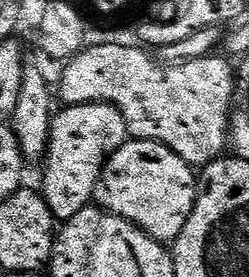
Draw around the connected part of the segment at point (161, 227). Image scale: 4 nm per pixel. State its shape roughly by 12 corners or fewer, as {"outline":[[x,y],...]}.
{"outline":[[162,142],[105,163],[104,209],[162,244],[181,235],[199,174]]}

